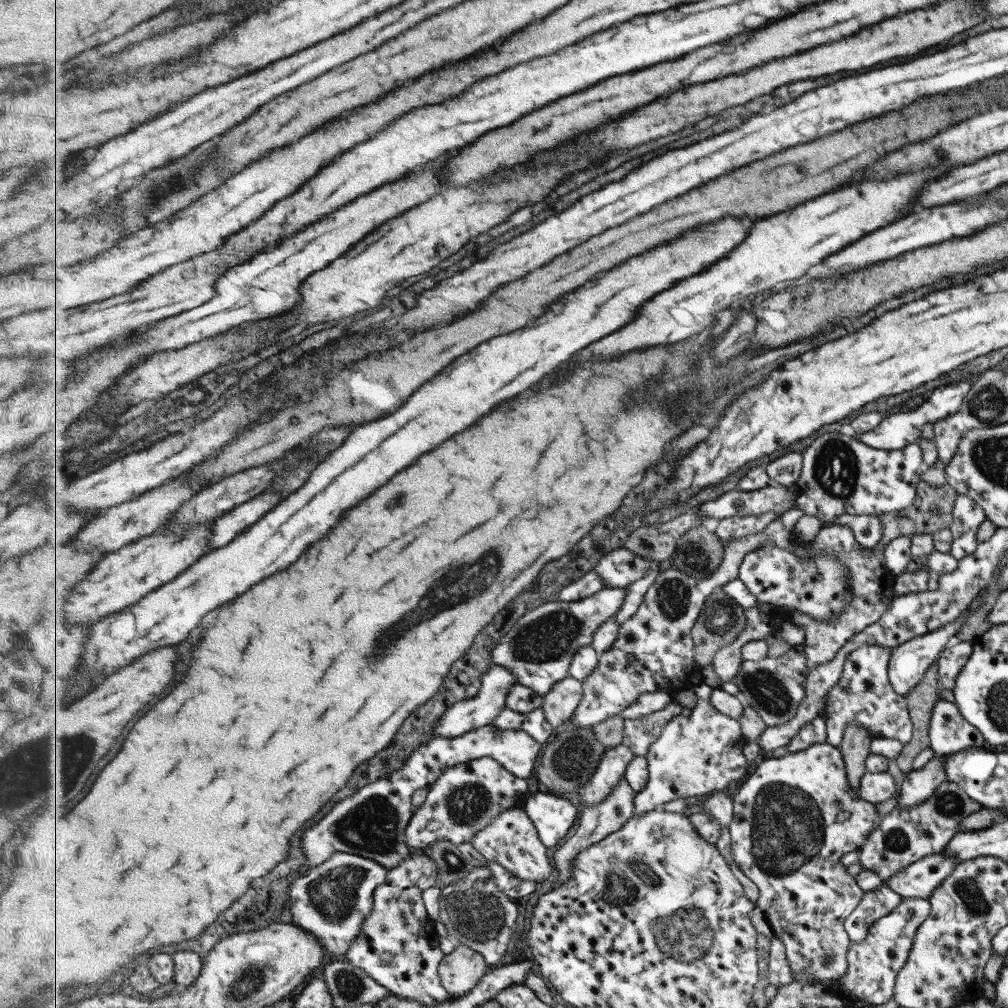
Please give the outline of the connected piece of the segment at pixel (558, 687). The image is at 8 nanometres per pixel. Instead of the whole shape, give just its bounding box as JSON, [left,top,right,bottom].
[542,676,583,728]

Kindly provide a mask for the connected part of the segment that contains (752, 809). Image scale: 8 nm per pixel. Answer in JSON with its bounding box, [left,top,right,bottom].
[731,741,875,987]

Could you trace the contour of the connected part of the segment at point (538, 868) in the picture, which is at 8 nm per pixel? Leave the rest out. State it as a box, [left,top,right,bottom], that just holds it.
[473,808,553,882]

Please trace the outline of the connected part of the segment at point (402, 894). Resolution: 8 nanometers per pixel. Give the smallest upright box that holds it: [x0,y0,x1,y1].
[344,853,451,1007]

